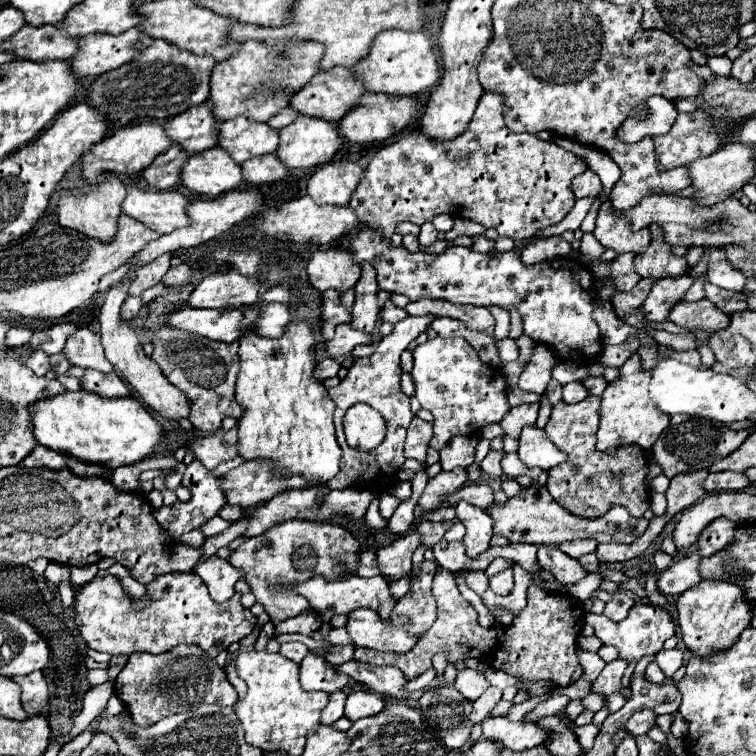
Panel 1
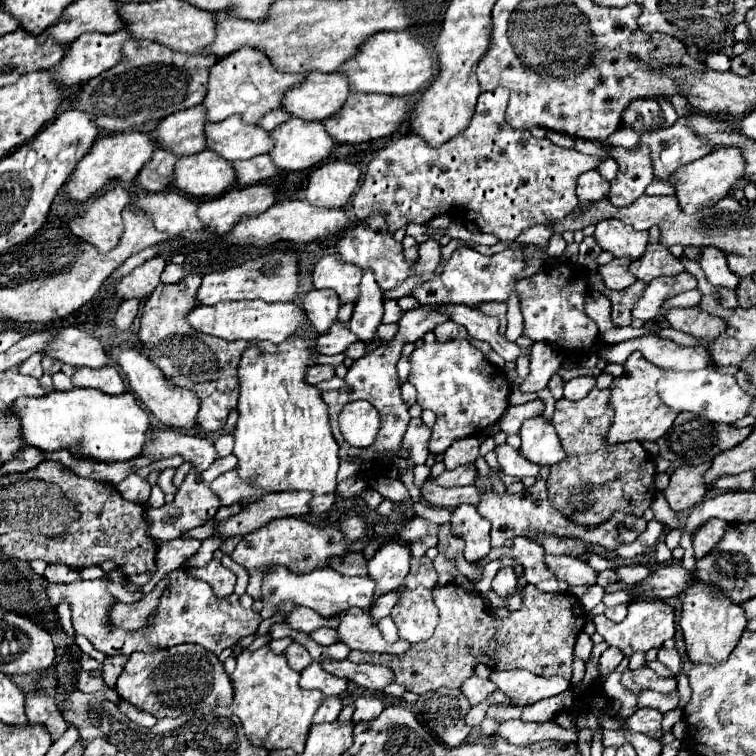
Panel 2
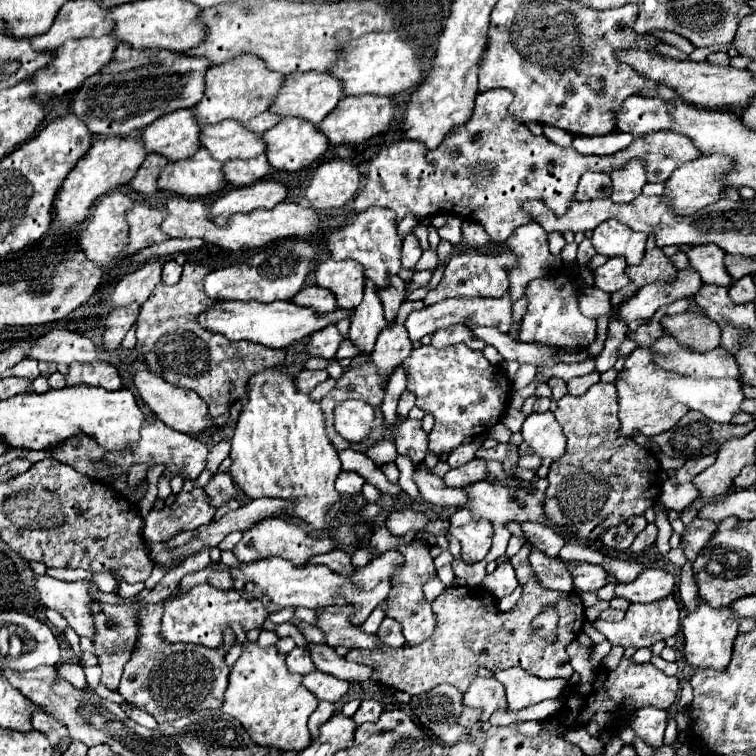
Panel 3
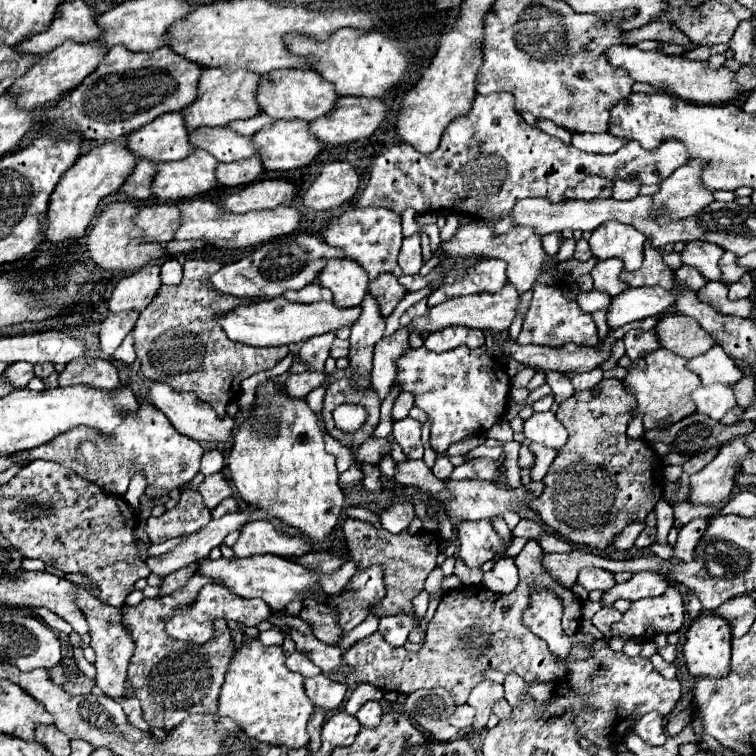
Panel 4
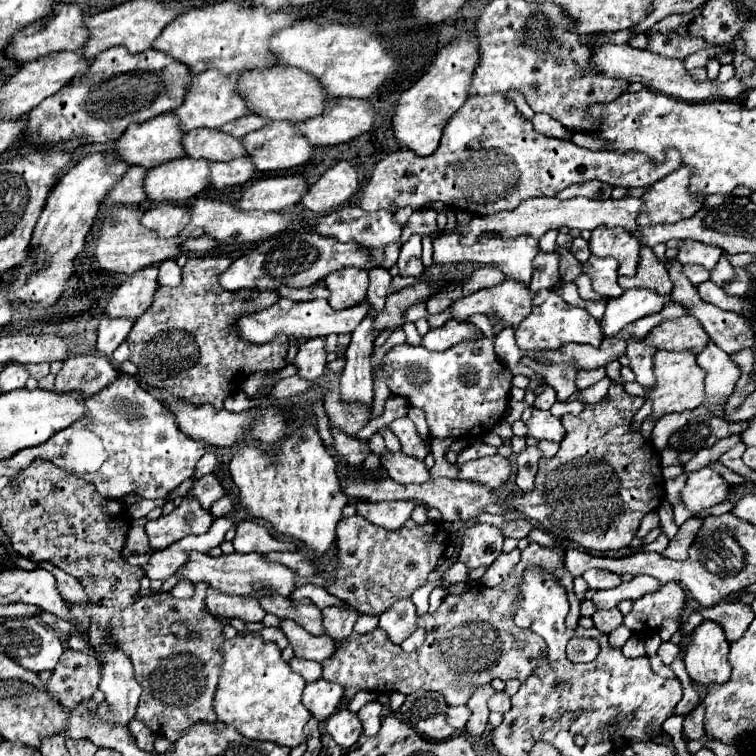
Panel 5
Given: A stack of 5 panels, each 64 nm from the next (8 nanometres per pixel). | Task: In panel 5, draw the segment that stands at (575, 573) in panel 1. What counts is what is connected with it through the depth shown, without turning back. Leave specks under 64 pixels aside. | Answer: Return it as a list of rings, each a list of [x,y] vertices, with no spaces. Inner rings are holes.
[[[586,570],[582,574],[582,578],[586,580],[588,588],[590,590],[606,590],[606,588],[616,588],[618,584],[622,584],[622,578],[620,574],[612,574],[612,572],[606,572],[606,570]]]

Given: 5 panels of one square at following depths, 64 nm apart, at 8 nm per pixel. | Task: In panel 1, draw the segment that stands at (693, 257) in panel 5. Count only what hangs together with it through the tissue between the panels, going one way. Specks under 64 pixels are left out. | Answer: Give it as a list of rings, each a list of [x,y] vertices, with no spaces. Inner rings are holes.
[[[714,248],[710,252],[710,260],[708,260],[708,280],[724,290],[734,290],[734,292],[742,292],[748,284],[748,278],[744,276],[744,272],[740,272],[738,268],[734,268],[724,250],[722,248]]]

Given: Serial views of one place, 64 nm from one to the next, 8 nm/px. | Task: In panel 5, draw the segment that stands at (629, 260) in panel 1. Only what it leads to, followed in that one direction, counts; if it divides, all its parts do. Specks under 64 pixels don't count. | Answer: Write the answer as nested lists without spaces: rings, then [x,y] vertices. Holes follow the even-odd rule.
[[[592,256],[586,262],[586,274],[592,278],[594,290],[606,298],[616,298],[624,292],[618,284],[618,262],[614,258]]]

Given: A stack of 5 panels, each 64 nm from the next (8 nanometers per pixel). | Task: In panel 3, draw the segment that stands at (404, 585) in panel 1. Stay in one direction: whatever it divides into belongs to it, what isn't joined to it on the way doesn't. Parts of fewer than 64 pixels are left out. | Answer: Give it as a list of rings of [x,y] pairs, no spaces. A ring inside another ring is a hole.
[[[384,600],[380,606],[376,606],[376,610],[374,610],[361,625],[362,628],[367,628],[368,634],[377,633],[382,620],[386,618],[386,608],[384,608],[384,606],[386,606],[386,600]]]

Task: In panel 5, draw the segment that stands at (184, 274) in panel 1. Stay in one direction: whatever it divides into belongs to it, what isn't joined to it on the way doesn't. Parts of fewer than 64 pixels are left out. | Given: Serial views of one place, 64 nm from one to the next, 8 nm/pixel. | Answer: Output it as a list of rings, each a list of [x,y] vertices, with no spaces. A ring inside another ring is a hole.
[[[164,260],[160,264],[160,274],[158,274],[158,284],[160,286],[178,286],[182,282],[182,270],[176,264],[176,260]]]

